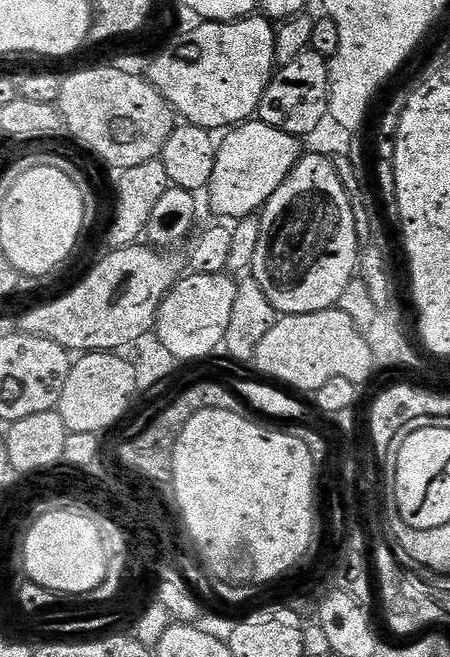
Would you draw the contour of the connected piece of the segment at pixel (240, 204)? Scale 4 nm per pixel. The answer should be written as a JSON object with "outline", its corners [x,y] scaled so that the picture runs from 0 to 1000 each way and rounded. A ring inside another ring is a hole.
{"outline":[[[576,180],[529,189],[500,199],[496,207],[480,227],[476,265],[462,279],[458,300],[489,327],[482,330],[522,338],[549,329],[569,329],[609,289],[640,274],[671,236],[669,215],[627,198],[609,198],[609,192],[591,192]]]}

